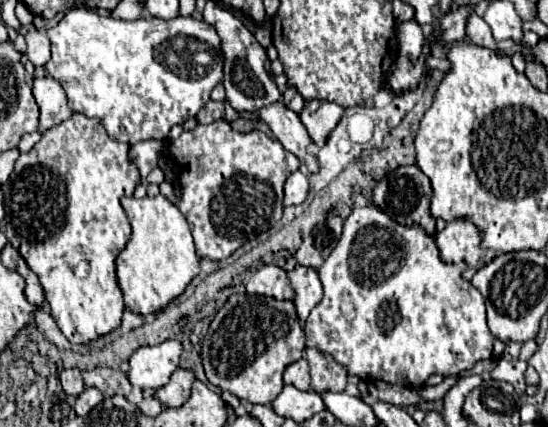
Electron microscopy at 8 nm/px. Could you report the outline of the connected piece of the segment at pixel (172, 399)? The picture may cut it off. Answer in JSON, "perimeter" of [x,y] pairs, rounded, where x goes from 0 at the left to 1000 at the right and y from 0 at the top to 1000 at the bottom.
{"perimeter":[[[325,864],[318,869],[318,878],[310,883],[310,897],[303,906],[292,906],[281,930],[292,939],[292,948],[299,958],[310,953],[328,953],[332,944],[339,944],[339,934],[347,934],[347,911],[350,911],[350,892],[354,892],[354,874],[339,869],[339,864]]]}

